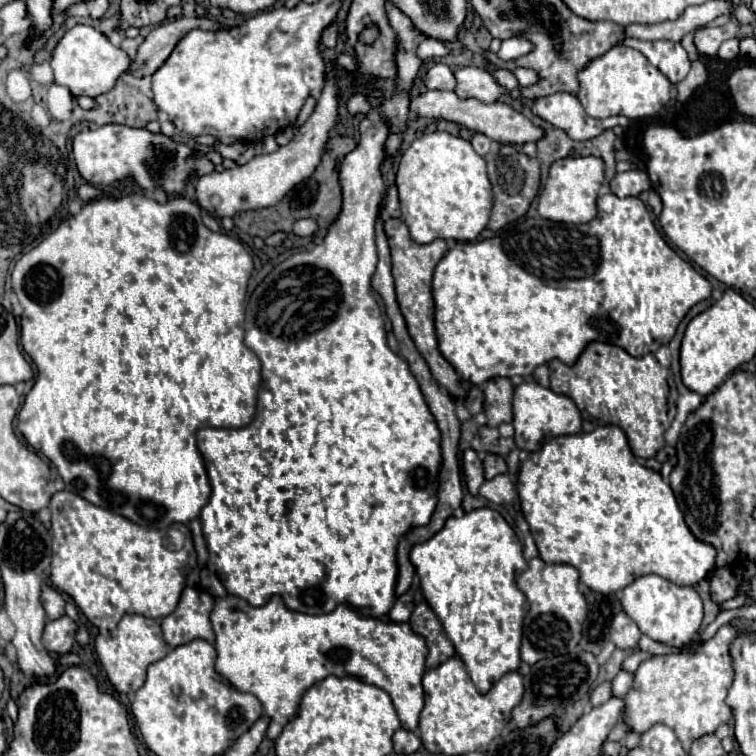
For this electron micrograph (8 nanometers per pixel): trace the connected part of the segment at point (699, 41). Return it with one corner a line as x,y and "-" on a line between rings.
730,20
724,26
706,26
694,32
694,44
702,56
716,56
724,40
736,36
736,24

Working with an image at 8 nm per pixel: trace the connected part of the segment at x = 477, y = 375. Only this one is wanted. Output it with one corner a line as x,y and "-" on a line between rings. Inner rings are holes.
606,194
606,196
598,198
598,216
586,224
558,224
558,222
550,222
544,218
526,218
526,220
518,222
516,226
504,228
502,232
498,232
496,236
492,236
488,240
456,242
448,250
448,254
438,262
438,266
434,270
434,280
432,280
432,294
434,294
434,302
436,302
436,324
434,326
436,326
436,336
438,336
438,348
440,348
442,356
462,376
462,380
466,380
470,384
482,384
494,376
528,378
540,364
546,364
554,358
572,366
578,360
578,356
582,354
582,350
590,342
596,342
600,338
602,340
606,338
608,344
616,344
636,358
654,354
662,344
668,344
674,338
676,328
682,322
682,318
688,314
688,310
694,304
706,300
710,296
710,292
712,292
710,282
700,272
696,272
692,268
692,264
682,260
658,234
644,202
640,198
618,198
614,194

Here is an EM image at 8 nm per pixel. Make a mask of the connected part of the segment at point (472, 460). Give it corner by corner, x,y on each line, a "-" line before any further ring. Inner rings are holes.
468,448
464,450
464,456
462,456
462,470
464,470
464,478
466,478
466,484
468,484
468,490
470,494
478,494
478,488
482,486
484,482
484,470
482,470
482,462
478,458
478,454

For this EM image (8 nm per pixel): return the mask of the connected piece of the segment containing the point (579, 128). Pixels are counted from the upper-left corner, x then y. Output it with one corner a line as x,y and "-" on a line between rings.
566,92
538,98
532,104
532,114
540,116
550,126
564,130
572,140
590,140
600,132
622,124
620,116
610,116
604,120
590,118
586,110
582,110
578,98

